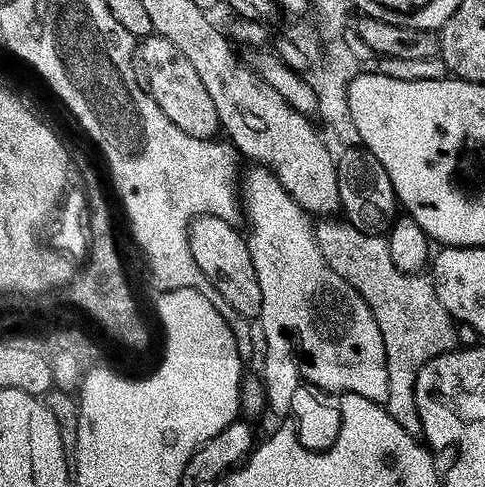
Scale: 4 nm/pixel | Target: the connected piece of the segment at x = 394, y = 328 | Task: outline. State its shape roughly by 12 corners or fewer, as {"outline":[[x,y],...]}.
{"outline":[[322,221],[330,269],[376,317],[384,406],[422,426],[416,377],[455,350],[455,319],[429,274],[393,264],[385,236]]}

